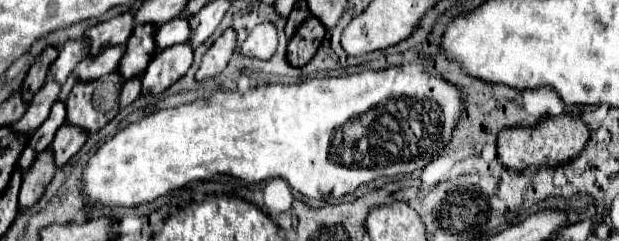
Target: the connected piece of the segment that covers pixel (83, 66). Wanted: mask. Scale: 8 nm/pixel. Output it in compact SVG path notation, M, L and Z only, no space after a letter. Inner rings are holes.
M110 46L106 50L102 50L98 56L90 56L86 60L82 60L70 74L70 78L66 80L66 84L62 84L62 90L58 94L58 102L66 102L72 86L76 82L92 82L98 80L106 74L116 72L114 66L118 66L118 58L122 56L122 48L118 46Z

